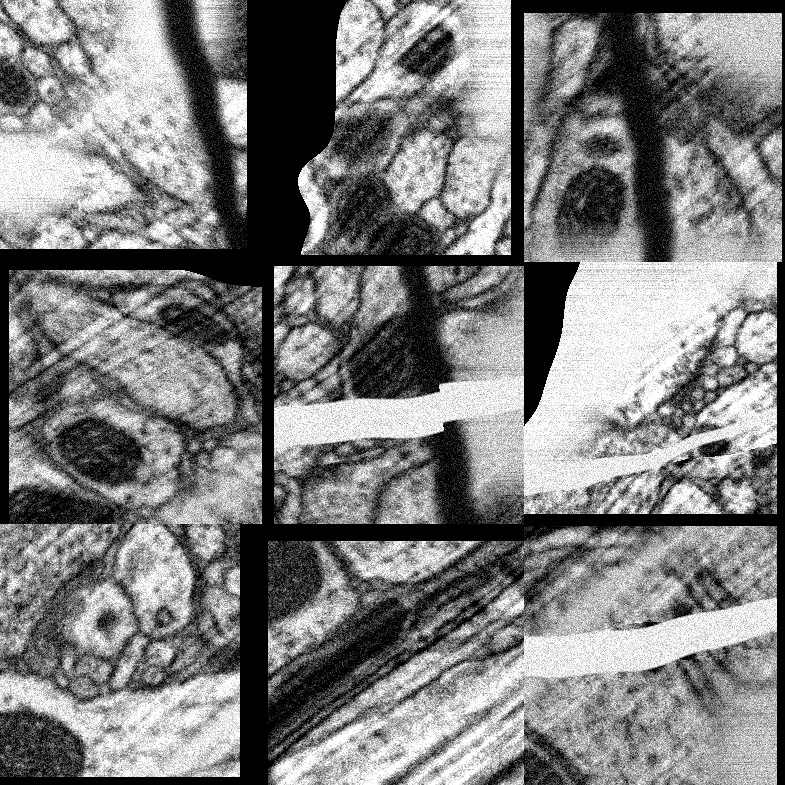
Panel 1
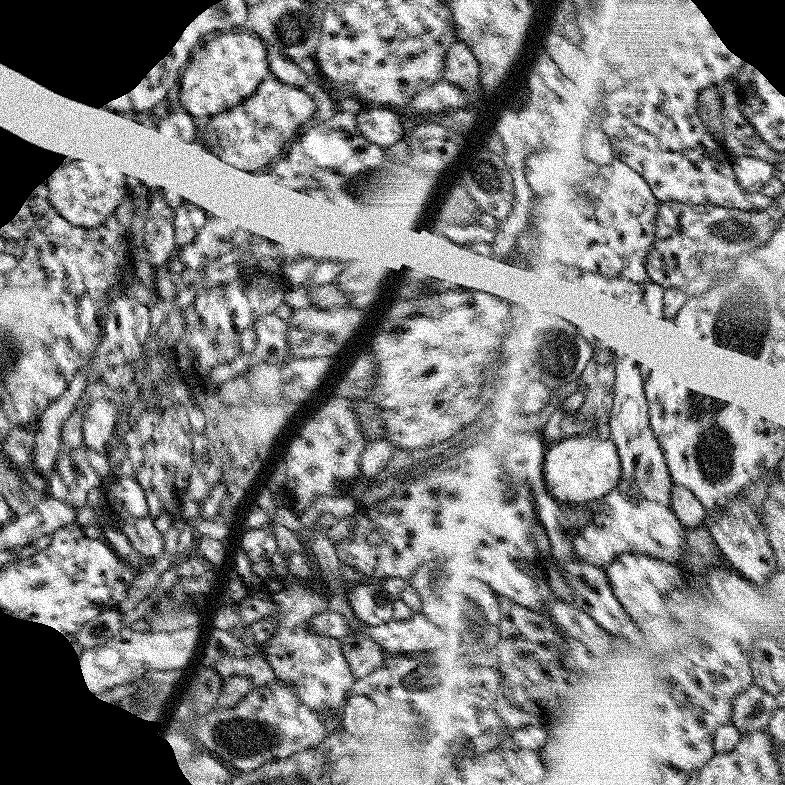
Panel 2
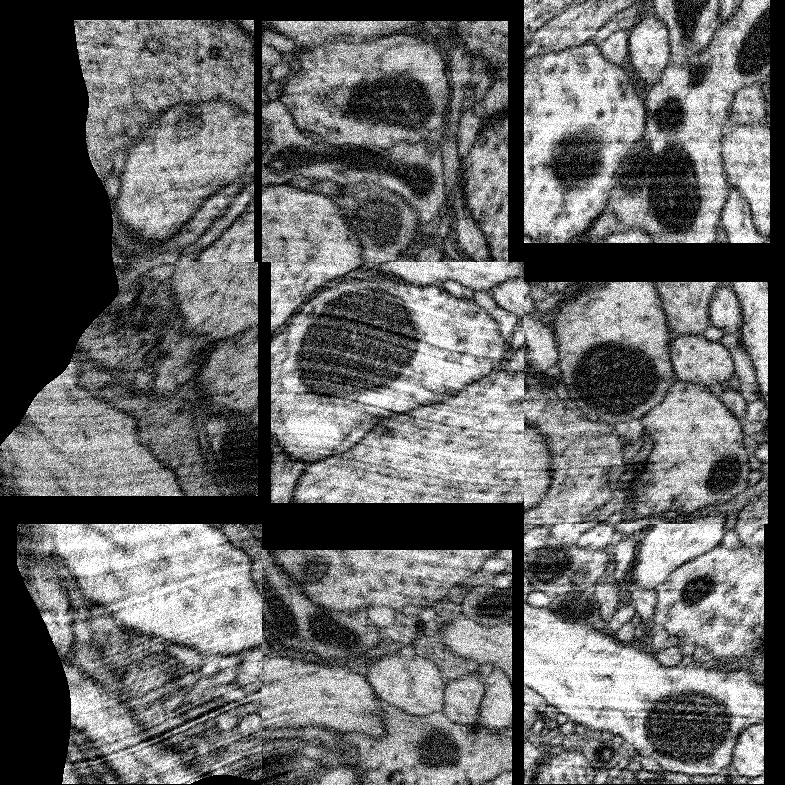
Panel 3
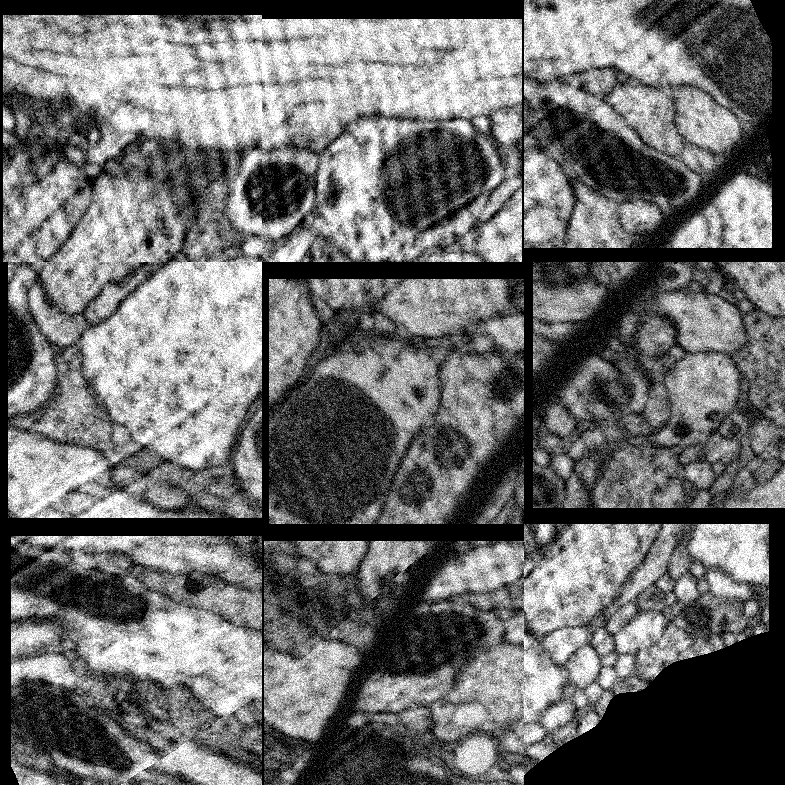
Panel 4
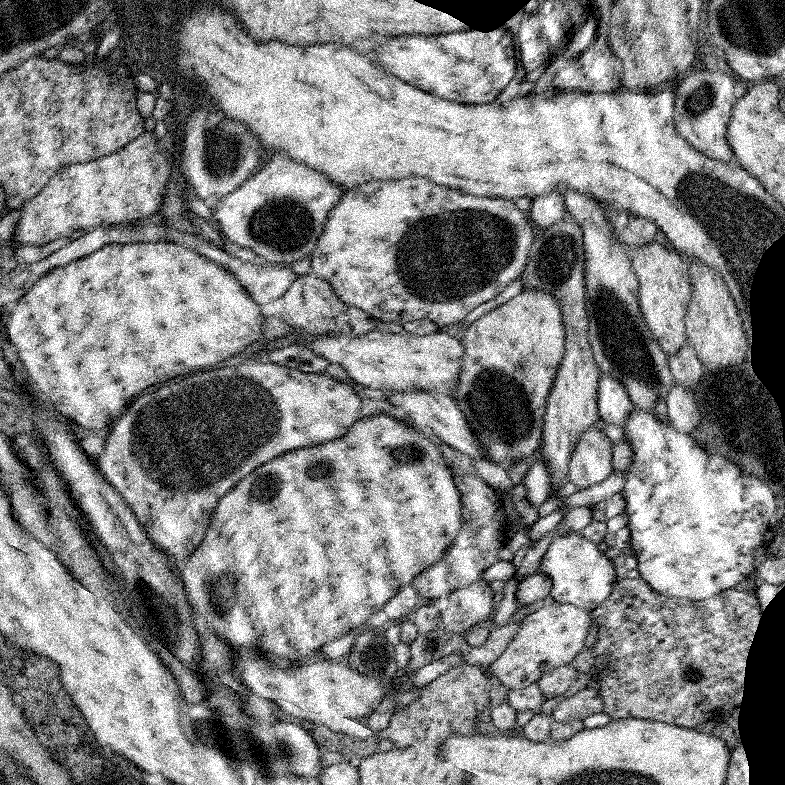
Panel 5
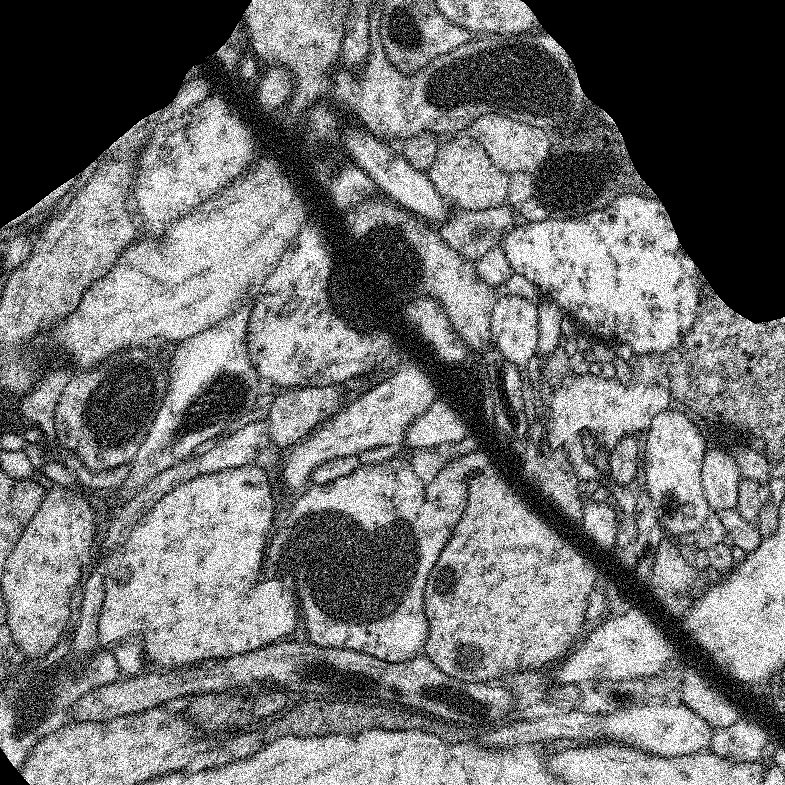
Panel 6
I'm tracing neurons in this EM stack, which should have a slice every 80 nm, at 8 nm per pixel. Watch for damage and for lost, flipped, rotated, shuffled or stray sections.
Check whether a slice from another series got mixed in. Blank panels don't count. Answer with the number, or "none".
2

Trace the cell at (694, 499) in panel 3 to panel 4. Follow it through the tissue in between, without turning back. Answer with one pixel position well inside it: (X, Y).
(712, 324)

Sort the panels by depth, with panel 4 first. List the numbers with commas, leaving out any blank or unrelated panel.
4, 5, 6, 1, 3

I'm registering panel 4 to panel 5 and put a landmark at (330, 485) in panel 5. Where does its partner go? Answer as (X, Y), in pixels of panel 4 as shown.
(457, 471)

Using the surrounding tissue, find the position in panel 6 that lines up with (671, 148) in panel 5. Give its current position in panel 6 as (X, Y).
(406, 66)

